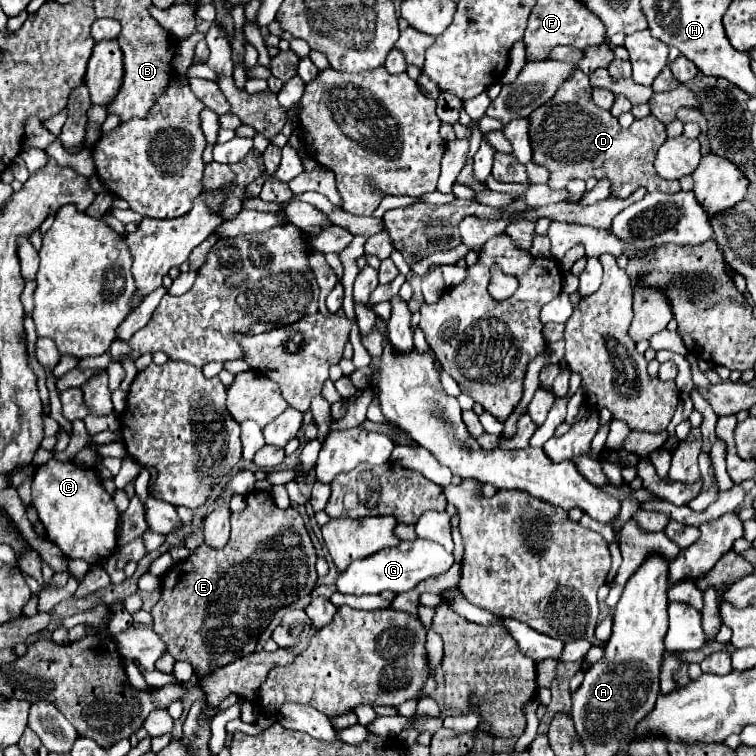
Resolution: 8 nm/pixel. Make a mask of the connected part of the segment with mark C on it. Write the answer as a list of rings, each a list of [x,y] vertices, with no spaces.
[[[49,459],[45,465],[39,465],[33,475],[31,483],[31,503],[39,513],[39,519],[45,525],[45,535],[49,541],[53,541],[65,557],[69,559],[85,559],[87,563],[95,565],[101,563],[105,557],[109,557],[115,547],[117,547],[117,525],[119,525],[119,515],[115,509],[115,503],[111,495],[103,489],[101,477],[95,469],[83,469],[77,467],[73,461],[57,461]]]

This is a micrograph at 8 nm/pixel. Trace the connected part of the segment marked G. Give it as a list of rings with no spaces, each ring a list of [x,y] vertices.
[[[415,539],[415,541],[401,541],[397,547],[381,549],[371,557],[359,559],[351,563],[347,571],[343,571],[337,579],[337,591],[339,593],[381,593],[381,591],[393,591],[393,593],[407,593],[417,583],[431,575],[439,575],[447,571],[453,565],[453,555],[447,553],[439,543],[427,541],[427,539]]]

